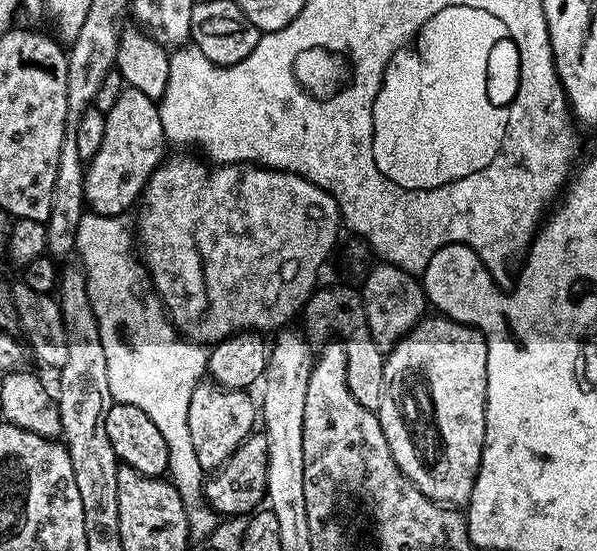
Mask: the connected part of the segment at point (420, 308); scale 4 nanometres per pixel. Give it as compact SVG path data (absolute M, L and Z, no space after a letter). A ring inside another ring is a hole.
M378 262L369 272L364 286L360 288L365 304L370 338L383 350L394 346L404 335L418 324L425 315L428 301L419 279L399 266ZM426 309L426 311L424 311Z

